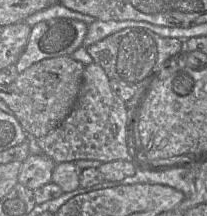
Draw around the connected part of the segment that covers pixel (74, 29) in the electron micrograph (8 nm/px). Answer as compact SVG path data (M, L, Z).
M54 18L37 23L16 63L18 73L43 59L71 56L83 45L87 30L88 25L76 19Z

